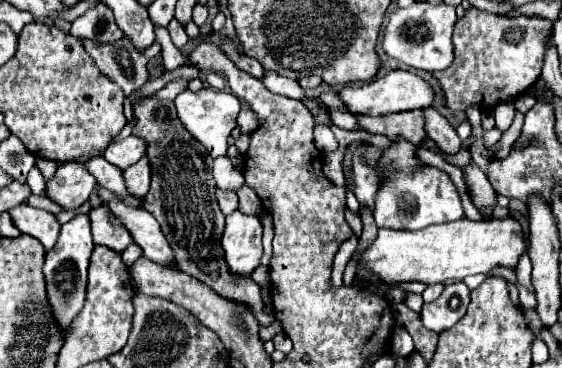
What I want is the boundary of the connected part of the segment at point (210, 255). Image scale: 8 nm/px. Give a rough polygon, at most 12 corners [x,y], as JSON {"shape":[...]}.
{"shape":[[131,101],[147,143],[143,207],[161,223],[179,271],[247,303],[261,287],[223,259],[225,215],[213,157],[173,101]]}

